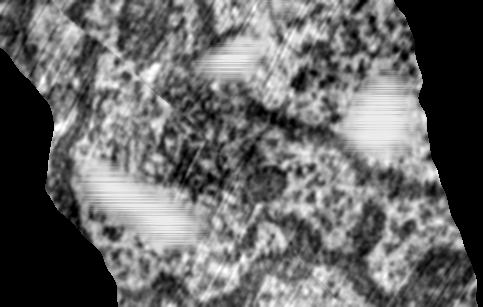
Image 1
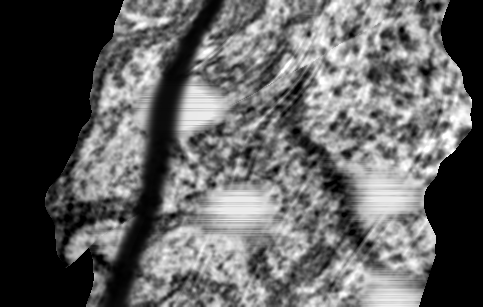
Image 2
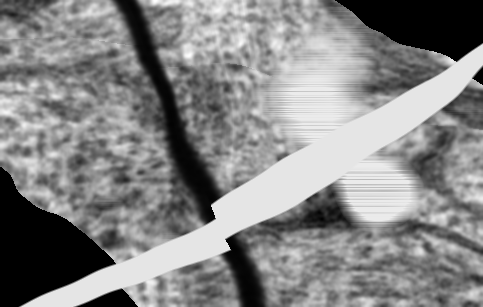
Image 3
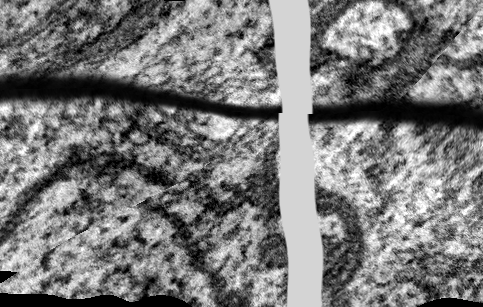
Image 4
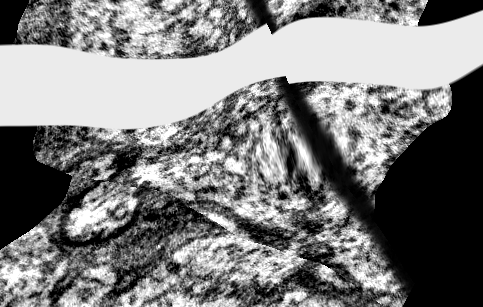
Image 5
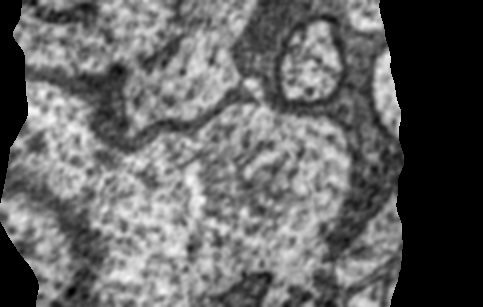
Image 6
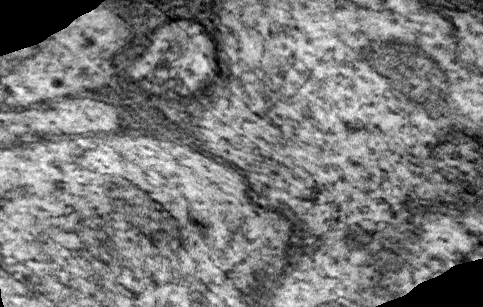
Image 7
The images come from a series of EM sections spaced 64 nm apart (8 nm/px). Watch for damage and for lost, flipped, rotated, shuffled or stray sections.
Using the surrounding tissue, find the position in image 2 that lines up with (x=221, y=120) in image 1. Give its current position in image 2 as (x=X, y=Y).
(x=238, y=114)

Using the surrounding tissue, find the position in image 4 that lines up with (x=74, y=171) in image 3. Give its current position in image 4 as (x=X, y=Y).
(x=99, y=270)

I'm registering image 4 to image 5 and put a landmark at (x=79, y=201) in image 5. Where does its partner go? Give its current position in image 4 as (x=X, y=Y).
(x=357, y=5)

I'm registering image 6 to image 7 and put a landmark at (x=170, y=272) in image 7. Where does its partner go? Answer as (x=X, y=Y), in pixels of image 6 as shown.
(x=144, y=10)

